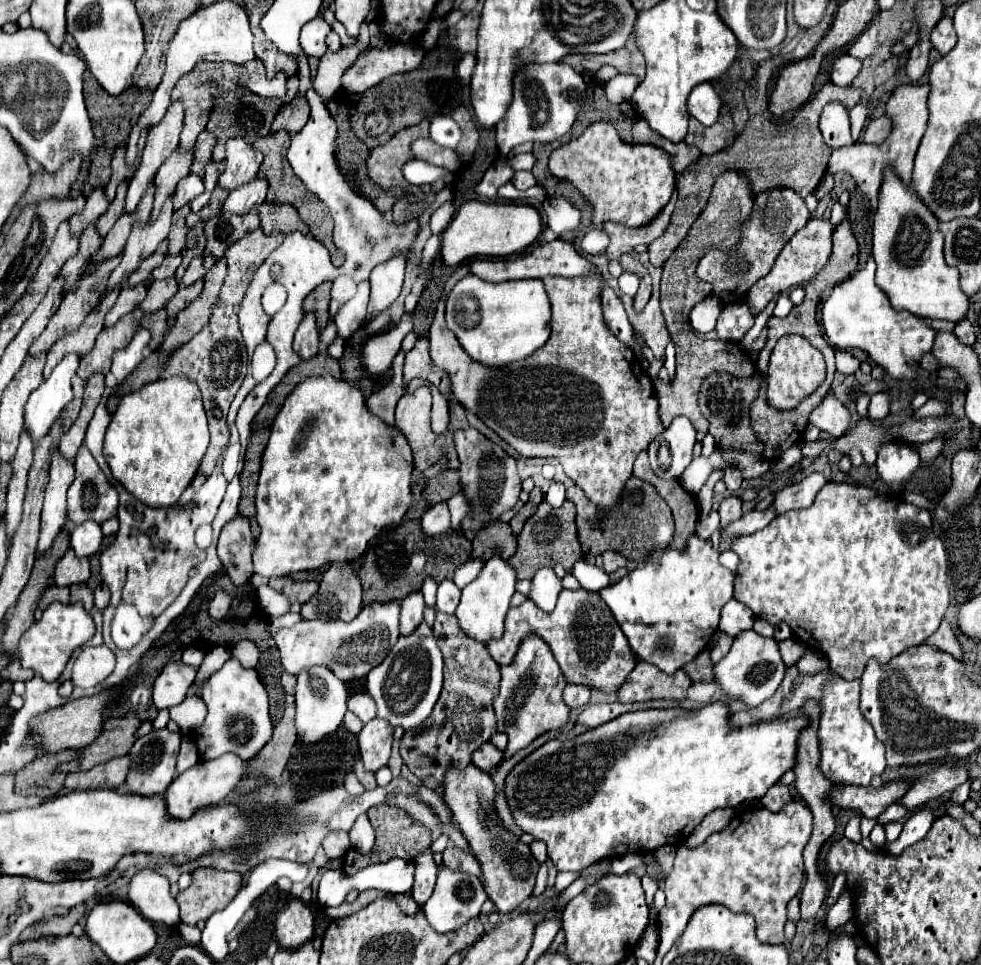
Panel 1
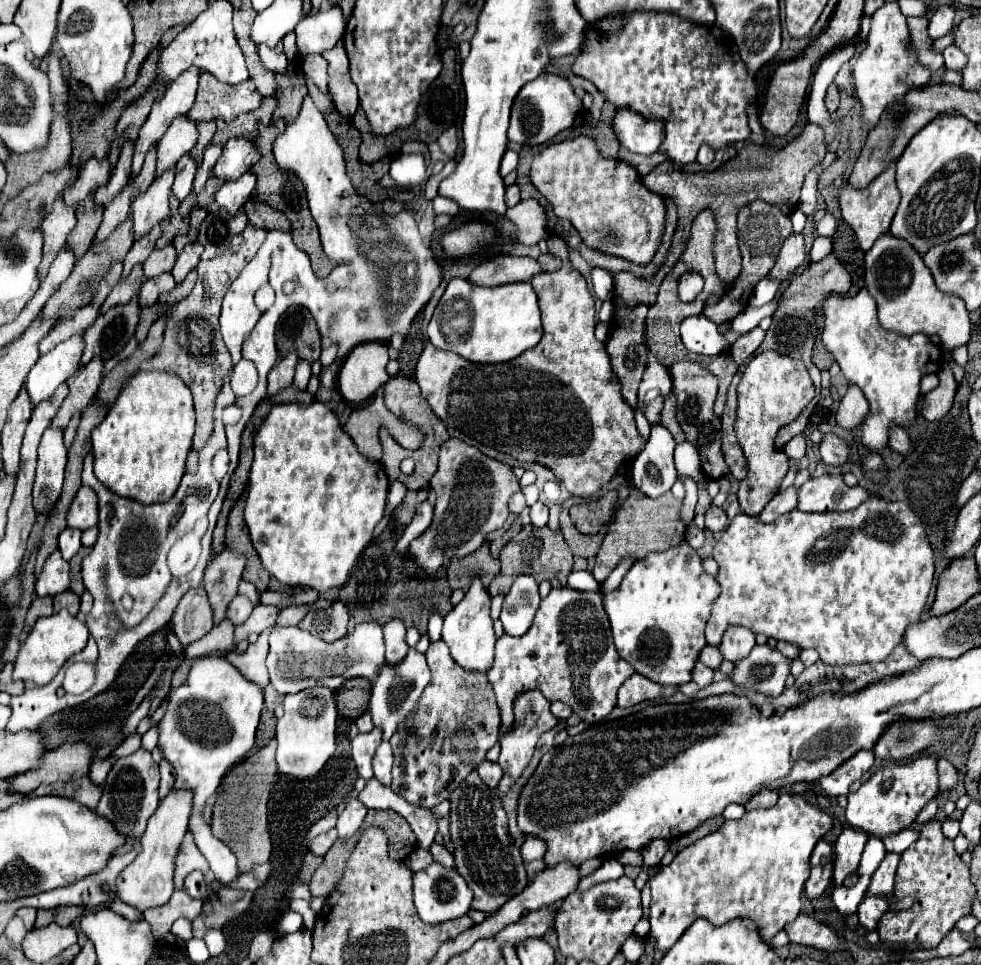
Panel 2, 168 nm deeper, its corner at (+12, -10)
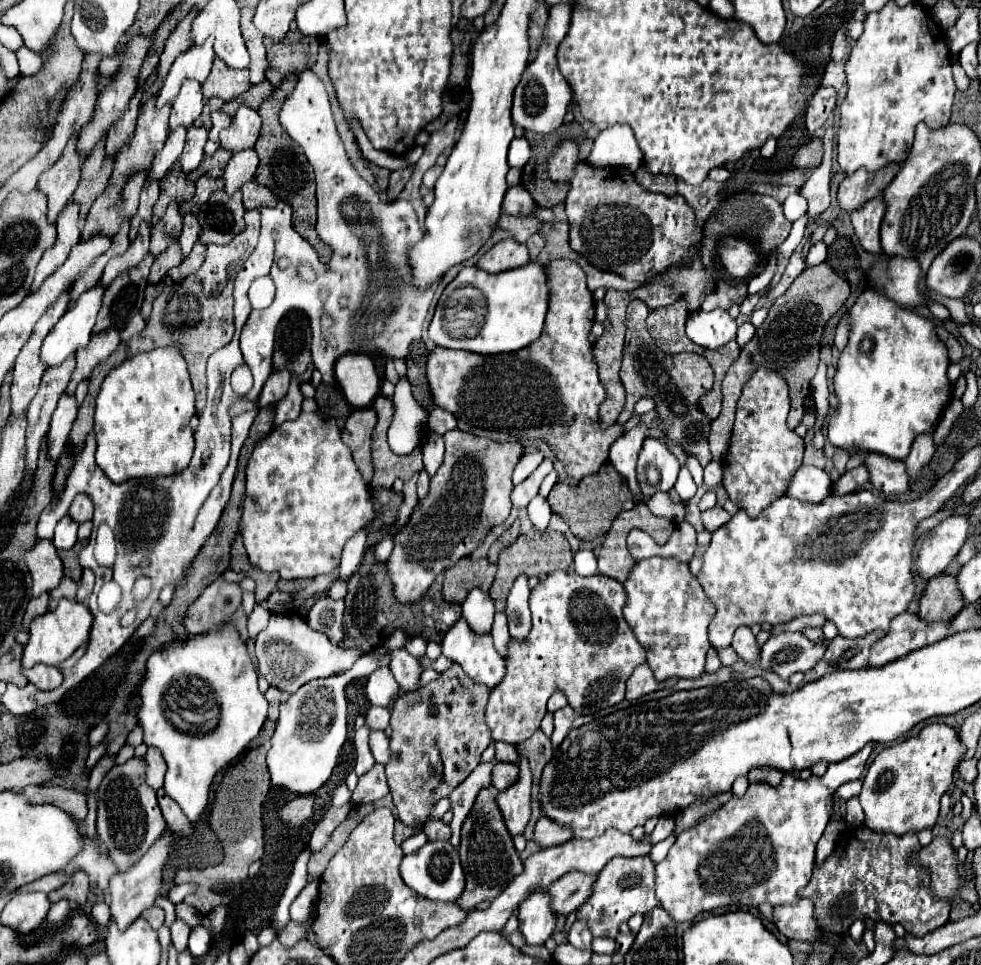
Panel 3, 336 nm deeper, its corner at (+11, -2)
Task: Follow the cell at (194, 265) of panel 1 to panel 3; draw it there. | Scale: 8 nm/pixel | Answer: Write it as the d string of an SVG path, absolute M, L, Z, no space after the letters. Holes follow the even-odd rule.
M184 215L184 227L182 227L182 235L178 237L180 245L182 245L182 255L188 255L194 247L194 243L200 237L200 223L194 215Z

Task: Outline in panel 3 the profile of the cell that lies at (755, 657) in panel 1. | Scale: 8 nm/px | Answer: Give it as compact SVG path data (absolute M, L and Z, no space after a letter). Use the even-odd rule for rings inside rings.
M778 633L762 645L762 669L788 679L796 671L810 671L826 653L828 641L812 643L802 633Z

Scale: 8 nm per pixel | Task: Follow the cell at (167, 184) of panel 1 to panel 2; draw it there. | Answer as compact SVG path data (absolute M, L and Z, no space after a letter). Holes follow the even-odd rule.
M187 117L175 119L169 131L163 135L161 143L157 145L157 171L155 177L159 177L163 171L175 167L175 163L187 155L197 143L197 127L195 123L189 123Z

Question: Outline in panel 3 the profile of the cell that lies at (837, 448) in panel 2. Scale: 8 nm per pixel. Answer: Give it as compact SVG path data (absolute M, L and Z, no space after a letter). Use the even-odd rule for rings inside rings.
M854 451L852 455L862 455L862 463L870 471L874 489L884 495L902 495L908 491L906 465L902 461L886 459L884 455L874 455L866 451Z

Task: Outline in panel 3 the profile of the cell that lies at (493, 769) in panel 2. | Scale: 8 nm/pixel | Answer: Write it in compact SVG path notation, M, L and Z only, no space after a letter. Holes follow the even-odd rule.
M496 763L494 767L494 787L498 791L506 791L518 781L518 765L514 763Z

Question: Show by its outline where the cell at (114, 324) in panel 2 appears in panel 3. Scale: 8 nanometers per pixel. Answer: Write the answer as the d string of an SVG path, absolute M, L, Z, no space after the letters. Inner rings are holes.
M148 253L140 265L120 273L110 283L94 325L94 333L102 333L118 323L122 325L136 313L136 307L140 307L144 301L144 289L148 285L148 271L152 261L154 257Z

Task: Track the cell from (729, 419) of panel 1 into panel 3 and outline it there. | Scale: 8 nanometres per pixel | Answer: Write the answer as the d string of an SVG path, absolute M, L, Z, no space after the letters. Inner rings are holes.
M636 301L636 307L628 309L626 319L626 347L624 347L624 361L620 369L620 381L626 389L626 403L622 413L618 415L616 423L626 423L632 415L632 407L642 397L652 397L656 403L656 419L658 419L658 431L662 429L662 439L672 441L682 447L684 453L694 455L702 467L706 467L712 461L710 447L708 447L708 435L710 435L710 419L700 411L698 399L704 391L712 387L714 373L710 371L710 365L706 359L694 353L682 353L682 355L666 355L662 353L654 339L646 331L646 315L648 309L642 301Z

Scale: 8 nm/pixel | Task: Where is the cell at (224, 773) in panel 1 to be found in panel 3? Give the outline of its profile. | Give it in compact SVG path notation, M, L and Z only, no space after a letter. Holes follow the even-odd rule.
M166 831L166 835L162 835L162 839L156 843L156 847L150 847L150 851L134 865L130 867L130 871L126 873L116 873L114 879L110 879L110 913L112 913L112 921L116 923L118 929L126 929L132 921L136 921L140 917L140 913L144 909L148 909L154 899L160 895L160 883L162 883L162 869L168 861L168 855L172 851L172 835Z

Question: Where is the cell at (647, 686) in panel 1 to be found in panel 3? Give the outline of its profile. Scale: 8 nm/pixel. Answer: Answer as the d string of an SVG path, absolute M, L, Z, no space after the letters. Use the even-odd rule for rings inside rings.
M642 663L640 667L634 669L632 677L626 683L626 699L632 701L632 699L638 699L638 697L648 695L652 691L666 689L666 687L672 687L672 683L670 681L664 681L664 683L656 681L654 675L652 675L652 671L650 671L650 667L646 663Z

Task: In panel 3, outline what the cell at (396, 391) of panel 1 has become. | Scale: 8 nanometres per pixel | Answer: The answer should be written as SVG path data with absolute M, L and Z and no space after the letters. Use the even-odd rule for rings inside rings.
M372 407L356 409L346 421L346 429L342 433L342 441L350 447L354 463L362 473L364 483L372 479L372 463L370 463L370 435L376 425L376 413Z

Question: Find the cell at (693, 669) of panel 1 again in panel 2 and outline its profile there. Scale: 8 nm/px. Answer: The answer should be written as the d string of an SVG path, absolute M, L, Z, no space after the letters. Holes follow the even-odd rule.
M697 663L697 665L693 667L691 681L695 681L695 683L697 683L701 689L703 689L703 687L707 687L707 685L713 681L713 669L705 667L703 663Z

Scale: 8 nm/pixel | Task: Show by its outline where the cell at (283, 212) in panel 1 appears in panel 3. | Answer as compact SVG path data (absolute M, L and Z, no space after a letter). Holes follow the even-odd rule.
M256 181L244 183L242 195L244 195L246 209L260 209L260 207L274 207L276 205L276 197L272 195L272 191Z

